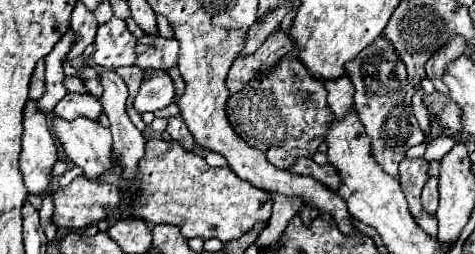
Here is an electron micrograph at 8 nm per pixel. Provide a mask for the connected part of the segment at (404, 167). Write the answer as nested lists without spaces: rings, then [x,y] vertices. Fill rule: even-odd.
[[[403,159],[399,165],[399,181],[401,181],[401,189],[407,197],[409,203],[409,211],[413,215],[413,219],[417,221],[417,225],[429,235],[429,237],[437,237],[437,217],[435,215],[427,215],[427,211],[421,205],[421,189],[427,183],[429,175],[427,175],[427,161],[425,159]]]

